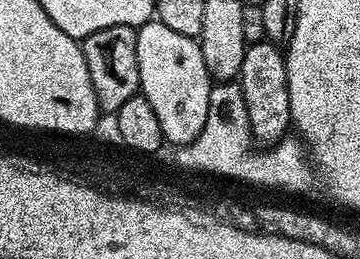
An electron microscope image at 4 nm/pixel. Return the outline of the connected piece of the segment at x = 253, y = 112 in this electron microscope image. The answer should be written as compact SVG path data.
M267 40L253 42L244 47L244 59L238 75L238 85L246 104L246 116L251 137L255 141L257 138L260 141L257 143L260 144L279 142L292 126L285 57L285 51L277 43Z

